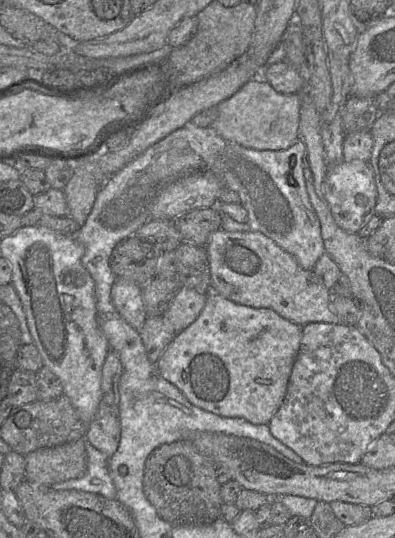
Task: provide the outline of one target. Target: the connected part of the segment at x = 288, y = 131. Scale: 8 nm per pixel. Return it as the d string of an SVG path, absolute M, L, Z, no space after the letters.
M263 70L231 97L217 105L218 117L210 125L226 141L254 150L282 151L298 142L301 95L282 94L265 81Z

